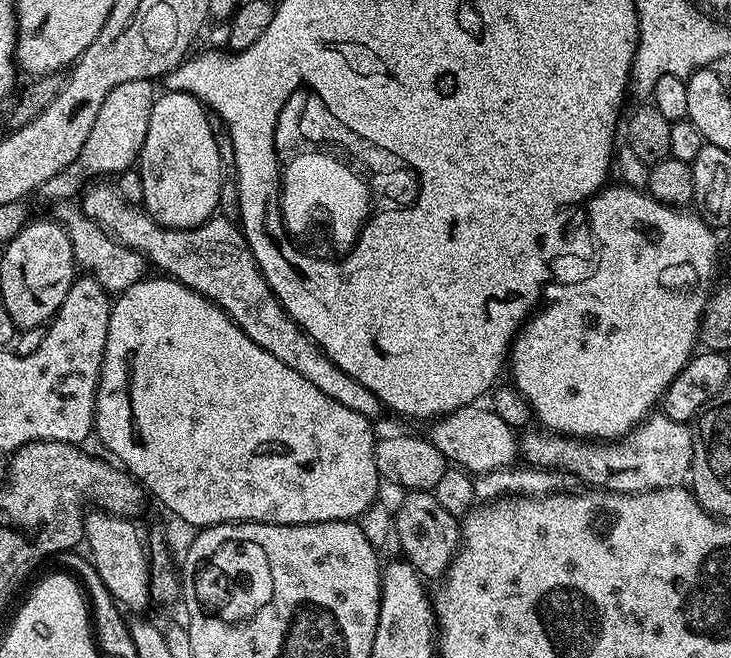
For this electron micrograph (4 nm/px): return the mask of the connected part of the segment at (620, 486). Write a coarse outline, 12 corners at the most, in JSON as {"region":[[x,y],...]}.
{"region":[[649,415],[619,442],[525,431],[533,468],[605,492],[681,487],[692,428]]}

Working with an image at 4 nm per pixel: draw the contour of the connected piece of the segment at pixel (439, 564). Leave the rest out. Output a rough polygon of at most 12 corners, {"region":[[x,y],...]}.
{"region":[[409,491],[394,540],[425,581],[462,546],[462,524],[431,491]]}

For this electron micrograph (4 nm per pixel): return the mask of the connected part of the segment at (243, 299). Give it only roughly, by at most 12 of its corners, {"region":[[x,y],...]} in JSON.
{"region":[[104,182],[82,211],[369,418],[379,398],[286,314],[243,231],[162,228]]}

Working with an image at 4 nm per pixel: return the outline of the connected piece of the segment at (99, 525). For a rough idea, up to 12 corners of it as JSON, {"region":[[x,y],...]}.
{"region":[[83,517],[92,565],[121,609],[153,603],[145,541],[131,519]]}

